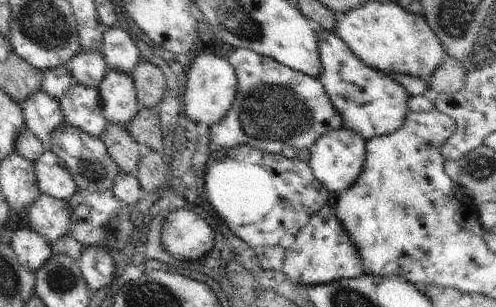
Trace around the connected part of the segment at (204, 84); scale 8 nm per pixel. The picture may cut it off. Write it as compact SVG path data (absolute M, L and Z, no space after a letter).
M208 50L195 52L191 59L190 70L183 88L182 105L184 112L194 124L203 123L212 128L226 118L236 98L237 72L228 62L228 57L218 57Z

